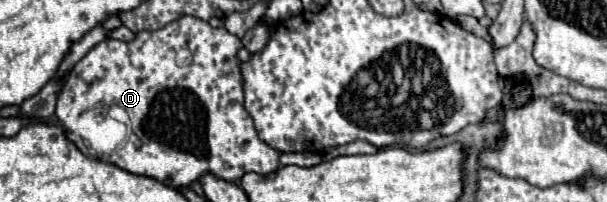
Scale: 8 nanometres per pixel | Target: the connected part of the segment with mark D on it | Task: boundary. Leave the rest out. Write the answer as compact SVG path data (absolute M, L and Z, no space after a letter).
M182 16L180 20L154 30L154 32L138 32L136 38L132 42L122 42L122 40L104 40L100 44L96 44L72 70L70 78L66 80L60 96L58 96L58 104L56 104L56 118L64 128L64 134L70 142L74 142L78 146L78 150L82 153L99 159L104 162L116 164L126 172L132 174L140 174L140 176L148 176L154 178L158 182L172 178L174 186L190 186L194 180L198 180L204 172L212 172L218 178L236 182L240 180L240 176L244 172L258 172L258 174L268 174L274 172L280 164L278 164L278 152L274 148L270 148L266 142L260 140L256 128L254 128L254 120L248 116L248 112L244 110L244 94L242 94L242 84L240 84L240 60L236 56L236 52L242 48L240 38L232 36L226 28L212 28L208 22L194 18L194 16Z

